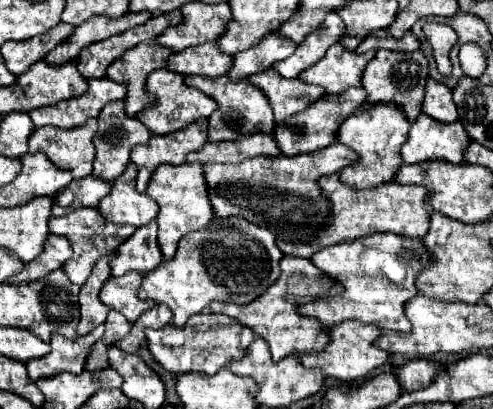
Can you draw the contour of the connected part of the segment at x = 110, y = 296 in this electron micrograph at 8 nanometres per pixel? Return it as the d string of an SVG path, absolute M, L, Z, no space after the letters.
M127 272L125 276L109 278L101 290L101 302L105 302L111 310L121 312L129 322L135 322L145 310L155 306L155 302L143 302L137 298L141 280L143 276L139 272Z

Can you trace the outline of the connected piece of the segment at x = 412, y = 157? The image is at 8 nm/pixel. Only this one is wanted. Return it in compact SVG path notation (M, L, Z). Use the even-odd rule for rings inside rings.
M421 114L419 120L411 124L409 138L401 148L403 160L407 164L425 162L425 160L447 160L447 162L463 162L465 148L471 138L467 136L461 122L441 124Z

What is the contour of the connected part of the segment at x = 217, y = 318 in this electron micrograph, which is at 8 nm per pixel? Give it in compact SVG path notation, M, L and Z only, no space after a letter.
M201 312L191 316L185 326L167 324L159 330L147 328L145 336L147 336L147 348L153 354L153 358L173 374L187 374L187 372L215 374L231 360L241 360L255 338L251 328L239 324L229 316L211 314L211 312Z

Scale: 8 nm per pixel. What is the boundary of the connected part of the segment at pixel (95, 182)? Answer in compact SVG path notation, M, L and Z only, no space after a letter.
M89 174L81 180L73 180L73 184L69 184L69 192L71 192L71 204L75 204L75 208L79 206L97 206L101 202L101 198L105 198L111 192L111 184Z

